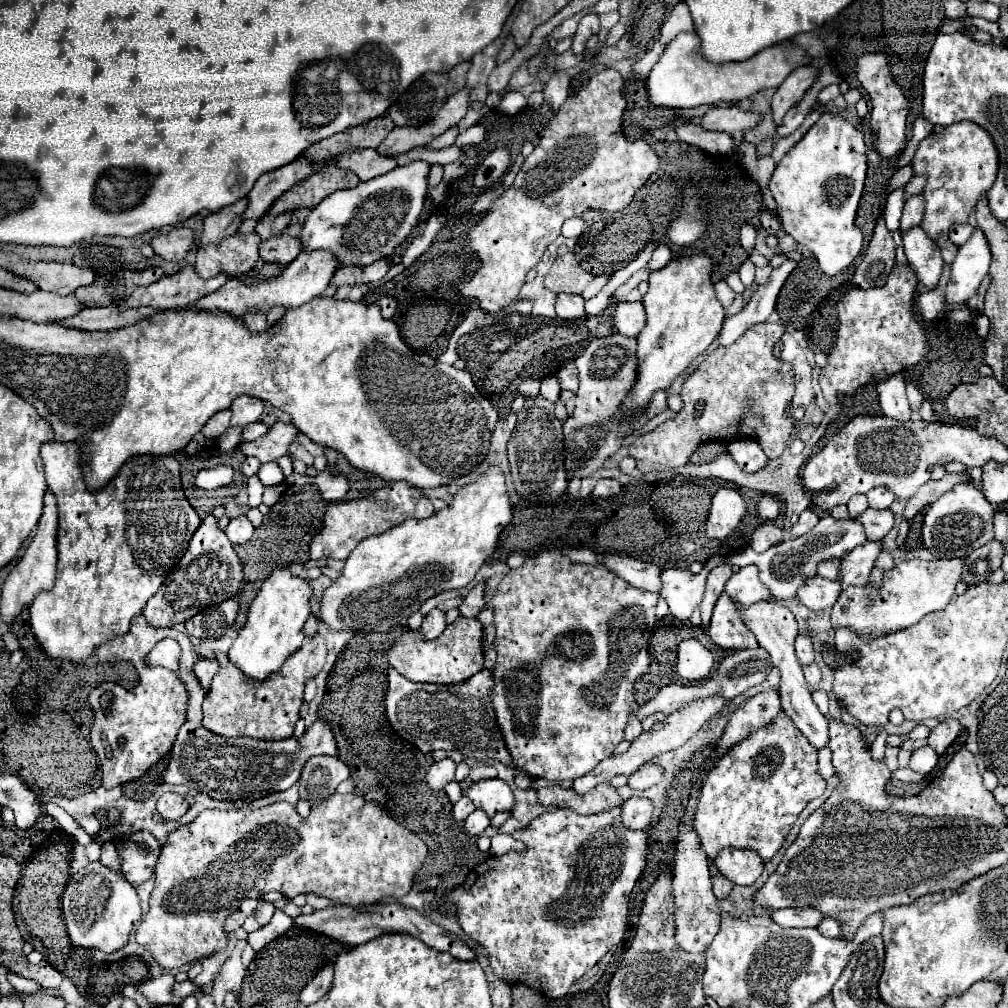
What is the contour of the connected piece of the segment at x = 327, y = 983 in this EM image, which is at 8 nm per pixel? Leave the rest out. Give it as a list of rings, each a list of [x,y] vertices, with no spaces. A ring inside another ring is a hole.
[[[332,965],[324,967],[320,971],[320,975],[316,975],[300,993],[300,1003],[302,1005],[312,1005],[316,1003],[320,997],[324,997],[324,993],[332,987]]]

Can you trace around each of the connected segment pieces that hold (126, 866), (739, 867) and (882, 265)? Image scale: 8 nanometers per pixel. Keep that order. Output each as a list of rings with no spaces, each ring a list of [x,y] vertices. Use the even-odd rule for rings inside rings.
[[[132,829],[128,833],[116,833],[112,835],[112,841],[118,841],[118,857],[120,857],[120,867],[124,877],[132,883],[132,885],[140,885],[146,879],[150,879],[150,875],[154,873],[154,865],[160,853],[160,845],[156,841],[156,837],[152,833],[148,833],[146,829]]]
[[[734,847],[722,849],[716,855],[714,865],[726,879],[736,885],[752,885],[764,869],[764,863],[760,863],[760,857],[756,853],[740,851]]]
[[[880,217],[876,221],[868,249],[864,251],[862,263],[854,271],[854,285],[864,287],[864,289],[884,285],[894,263],[896,263],[894,261],[894,239],[884,223],[884,217]]]

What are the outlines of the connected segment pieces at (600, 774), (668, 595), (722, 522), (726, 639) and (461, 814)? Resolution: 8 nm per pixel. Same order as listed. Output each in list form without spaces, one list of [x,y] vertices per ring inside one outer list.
[[[714,695],[714,697],[706,697],[706,699],[694,699],[694,701],[692,701],[690,705],[686,705],[684,709],[678,709],[676,713],[668,715],[668,717],[664,719],[666,725],[662,725],[662,721],[660,721],[660,723],[656,723],[650,731],[642,731],[642,733],[636,737],[636,741],[632,741],[632,745],[630,745],[630,749],[628,749],[626,753],[606,757],[606,759],[604,759],[596,769],[592,769],[588,775],[576,779],[576,781],[572,783],[572,789],[574,789],[578,795],[584,795],[584,793],[588,793],[592,787],[596,787],[596,785],[600,785],[600,783],[604,783],[604,781],[610,781],[614,775],[630,775],[634,769],[638,769],[640,765],[652,761],[654,757],[658,757],[658,755],[662,755],[662,753],[666,753],[666,751],[672,751],[672,749],[684,745],[684,743],[686,743],[710,717],[714,717],[726,703],[728,703],[728,701],[726,701],[722,695]]]
[[[712,557],[704,565],[700,575],[692,575],[692,573],[682,571],[682,569],[668,569],[668,571],[662,573],[662,579],[664,579],[662,597],[668,601],[670,613],[676,619],[680,619],[680,621],[688,621],[690,619],[692,611],[702,603],[706,575],[718,563],[720,563],[720,557]]]
[[[720,488],[711,501],[710,517],[705,527],[706,536],[710,539],[728,537],[745,514],[746,504],[742,496],[736,490]]]
[[[722,593],[714,607],[708,635],[722,649],[758,647],[752,631],[746,627],[744,619],[738,611],[738,603],[728,593]]]
[[[462,795],[458,803],[454,803],[454,813],[458,813],[458,821],[464,821],[474,809],[476,809],[474,803],[466,795]]]

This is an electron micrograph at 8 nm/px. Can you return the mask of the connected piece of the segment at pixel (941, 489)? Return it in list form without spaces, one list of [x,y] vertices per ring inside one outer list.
[[[946,473],[940,481],[928,481],[920,491],[908,501],[904,509],[904,519],[912,521],[924,507],[932,505],[940,495],[944,495],[948,489],[952,489],[958,483],[966,483],[966,475],[956,475],[956,473]]]

